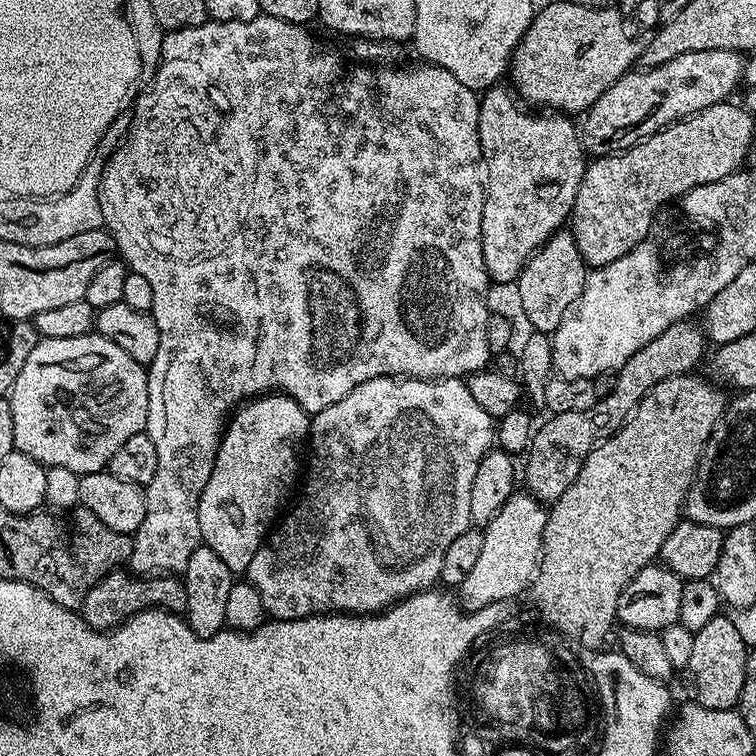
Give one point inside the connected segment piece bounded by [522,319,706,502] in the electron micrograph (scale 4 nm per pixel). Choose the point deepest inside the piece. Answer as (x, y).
(558, 449)

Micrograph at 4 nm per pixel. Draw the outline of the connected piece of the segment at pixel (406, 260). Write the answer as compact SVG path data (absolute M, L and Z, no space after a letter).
M261 14L261 15L259 15L259 16L256 16L256 17L255 17L255 18L253 18L253 19L252 19L252 20L251 20L251 21L250 21L250 22L226 22L226 21L225 21L225 20L214 20L214 19L209 19L209 21L208 21L208 23L207 23L207 24L199 24L199 25L198 25L198 26L194 26L194 27L193 27L193 28L179 28L179 29L178 29L178 31L176 31L176 32L169 32L169 33L167 33L167 35L165 35L165 38L164 38L164 41L163 41L163 42L162 42L162 44L161 44L161 45L160 45L160 47L159 47L159 48L158 48L158 54L160 54L160 69L158 69L158 70L157 70L157 72L156 72L156 77L154 77L154 78L153 78L153 80L152 80L152 89L150 89L150 90L149 90L149 92L148 92L148 93L146 93L146 94L145 94L145 96L144 96L144 97L142 97L142 95L141 95L141 96L140 96L140 97L139 97L139 99L137 99L137 100L136 100L136 101L135 101L135 104L134 104L134 111L133 111L133 112L132 112L132 113L131 113L131 116L132 116L132 115L133 115L133 116L132 116L132 125L130 125L130 126L129 126L129 128L128 128L128 132L127 132L127 128L126 128L126 135L125 135L125 136L124 136L124 137L123 137L123 139L121 139L121 141L120 141L120 145L119 145L119 146L118 146L118 147L116 147L116 150L115 150L115 152L113 152L113 153L112 153L112 155L111 155L111 156L109 156L109 157L108 157L108 159L107 159L107 160L105 160L105 162L104 162L104 173L103 173L103 174L102 174L102 175L100 175L100 185L99 185L99 186L98 186L98 202L99 202L99 203L100 203L100 209L101 209L101 210L102 210L102 218L103 218L103 219L104 219L104 224L105 224L105 225L106 225L106 228L107 228L107 231L109 231L109 232L111 232L111 234L112 234L112 237L114 237L114 239L116 239L116 247L117 247L117 249L118 249L118 252L119 252L119 255L120 255L120 256L121 256L121 257L122 257L122 260L123 260L123 263L124 263L124 264L125 264L125 265L127 265L127 267L128 267L128 268L129 268L129 269L131 269L131 271L133 271L133 272L137 272L137 273L138 273L138 274L142 274L142 278L146 278L146 282L150 282L150 290L154 290L154 306L153 306L153 307L152 307L152 310L151 310L151 313L150 313L150 315L151 315L151 318L152 318L152 321L154 321L154 323L156 323L156 325L157 325L157 326L158 326L158 334L159 334L159 335L160 335L160 341L159 341L159 342L158 342L158 354L154 354L154 362L153 362L153 363L152 363L152 364L149 364L149 365L147 365L147 368L146 368L146 371L147 371L147 373L148 373L148 397L149 397L149 398L150 398L150 406L149 406L149 407L148 407L148 426L147 426L147 429L146 429L146 431L147 431L147 433L148 433L148 437L149 437L149 438L150 438L150 442L154 442L154 450L155 450L155 451L156 451L156 452L157 452L157 454L158 454L158 470L157 470L157 472L156 472L156 473L155 473L155 474L154 474L154 478L150 478L150 482L149 482L149 483L148 483L148 484L147 484L147 485L146 485L146 491L145 491L145 493L144 493L144 501L145 501L145 502L146 502L146 514L145 514L145 515L144 515L144 517L143 517L143 518L142 518L142 526L138 526L138 530L137 530L137 531L136 531L136 532L135 532L135 534L134 534L134 535L133 535L133 536L132 536L132 558L131 558L131 561L130 561L130 568L131 568L131 571L132 571L132 572L133 572L133 573L136 573L136 574L139 574L139 575L142 575L142 576L158 576L158 575L161 575L161 574L180 574L180 573L183 573L183 570L184 570L184 567L185 567L185 566L186 566L186 562L190 562L190 554L194 554L194 550L195 550L195 549L196 549L196 548L198 548L198 547L201 547L201 544L202 544L202 541L201 541L201 538L200 538L200 527L199 527L199 526L198 526L198 502L199 502L199 501L200 501L200 499L201 499L201 498L202 498L202 490L206 490L206 482L210 482L210 474L211 474L211 473L212 473L212 471L213 471L213 470L214 470L214 458L215 458L215 457L216 457L216 455L217 455L217 454L218 454L218 446L219 446L219 445L220 445L220 439L222 439L222 437L224 437L224 430L225 430L225 427L226 427L226 425L227 425L227 423L228 423L228 421L229 421L229 419L230 419L230 413L231 413L231 412L232 412L232 411L233 411L233 409L235 409L235 408L236 408L236 407L237 407L237 406L239 406L239 405L241 405L241 404L243 404L243 403L245 403L245 402L247 402L247 401L249 401L249 400L251 400L251 399L253 399L253 398L255 398L255 397L258 397L258 396L262 396L262 395L265 395L265 394L283 394L283 395L285 395L285 396L288 396L288 397L289 397L289 398L291 398L291 399L292 399L292 400L293 400L293 401L294 401L294 402L298 402L298 406L302 406L302 410L303 410L303 411L304 411L304 412L307 412L307 413L309 413L309 414L315 414L315 413L317 413L317 412L321 412L321 411L322 411L322 410L326 410L326 406L334 406L334 402L338 402L338 401L339 401L339 400L341 400L341 399L342 399L342 398L346 398L346 394L350 394L350 390L354 390L354 386L358 386L358 385L359 385L359 384L361 384L361 383L362 383L362 382L370 382L370 378L378 378L378 377L379 377L379 376L395 376L395 377L397 377L397 378L415 378L415 379L418 379L418 380L447 380L447 379L449 379L449 378L467 378L467 377L469 377L469 376L471 376L471 375L472 375L472 373L473 373L473 372L482 372L482 371L485 371L485 369L487 369L487 368L488 368L488 367L489 367L489 364L488 364L488 359L490 359L490 353L489 353L489 351L488 351L488 346L487 346L487 338L486 338L486 328L487 328L487 320L488 320L488 316L489 316L489 313L490 313L490 307L488 307L488 304L487 304L487 302L486 302L486 301L484 301L484 295L486 295L486 294L487 294L487 292L488 292L488 288L489 288L489 289L490 289L490 281L489 281L489 279L488 279L488 267L487 267L487 266L486 266L486 262L485 262L485 261L484 261L484 259L483 259L483 258L482 258L482 206L483 206L483 205L484 205L484 190L485 190L485 187L486 187L486 184L485 184L485 181L484 181L484 180L483 180L483 179L482 179L482 157L481 157L481 154L480 154L480 96L479 96L479 95L477 95L477 93L474 93L474 92L472 92L472 91L470 91L470 89L469 89L469 88L467 88L467 87L466 87L466 86L462 86L462 82L458 82L458 78L454 78L454 74L450 74L450 70L442 70L442 69L441 69L441 68L439 68L439 67L438 67L438 66L434 66L434 65L433 65L433 64L429 64L429 63L427 63L427 62L416 62L416 65L414 65L414 66L413 66L413 68L396 68L396 69L392 69L392 68L384 68L384 67L388 67L388 66L373 66L373 65L372 65L372 64L371 64L371 63L368 63L368 62L351 62L351 63L352 63L352 64L347 64L347 62L346 62L346 61L344 61L344 60L343 60L343 58L342 58L342 57L340 57L340 56L339 56L339 54L338 54L338 53L336 53L336 52L335 52L335 50L334 50L334 49L332 49L332 48L319 48L319 46L318 46L318 45L316 45L316 40L315 40L315 38L314 38L314 37L312 37L312 36L311 36L311 34L310 34L310 33L308 33L308 32L307 32L307 31L308 31L308 30L309 30L309 29L308 29L308 28L307 28L307 27L305 27L305 25L302 25L302 24L291 24L291 23L290 23L290 22L286 22L286 21L285 21L285 20L283 20L283 19L282 19L282 18L274 18L274 17L273 17L273 16L265 16L265 15L263 15L263 14Z

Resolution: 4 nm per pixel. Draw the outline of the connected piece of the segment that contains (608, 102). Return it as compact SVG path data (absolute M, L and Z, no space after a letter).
M694 50L690 54L678 54L678 58L670 58L662 66L653 68L641 67L640 72L629 70L614 86L610 86L590 106L588 111L583 113L584 125L579 125L580 143L584 145L584 151L589 157L613 156L615 152L625 152L627 148L634 147L635 144L656 132L669 128L677 120L685 120L687 116L693 116L695 112L706 110L715 104L723 104L729 99L728 96L736 87L739 89L744 77L745 57L734 50Z

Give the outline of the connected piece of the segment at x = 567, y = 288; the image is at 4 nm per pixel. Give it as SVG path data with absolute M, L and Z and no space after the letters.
M558 231L539 245L514 284L514 289L520 295L520 308L528 319L527 327L547 334L555 332L566 310L570 310L570 306L582 294L589 271L582 254L578 254L578 242L574 242L571 231Z

